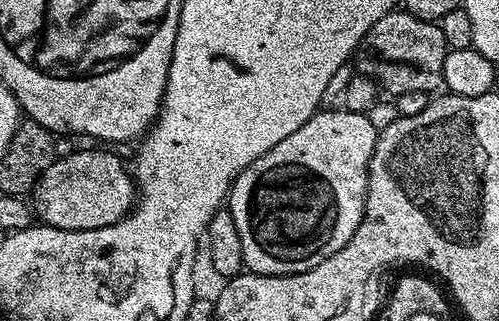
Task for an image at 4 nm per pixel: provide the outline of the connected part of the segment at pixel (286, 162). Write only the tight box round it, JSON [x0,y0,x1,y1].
[228,110,379,276]

